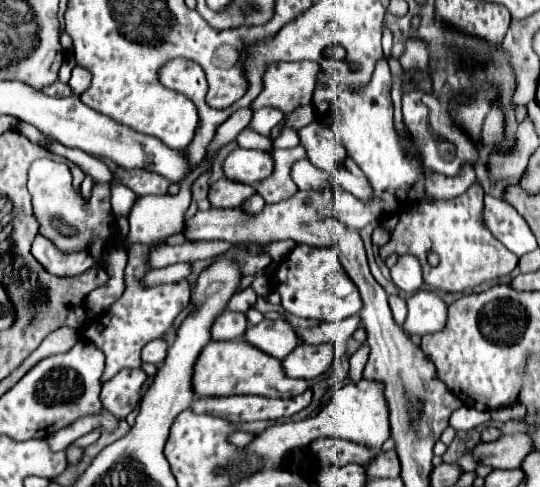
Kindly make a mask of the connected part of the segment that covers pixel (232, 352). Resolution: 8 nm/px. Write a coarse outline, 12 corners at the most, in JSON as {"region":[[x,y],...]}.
{"region":[[244,339],[210,341],[194,365],[196,395],[304,393],[272,355]]}

